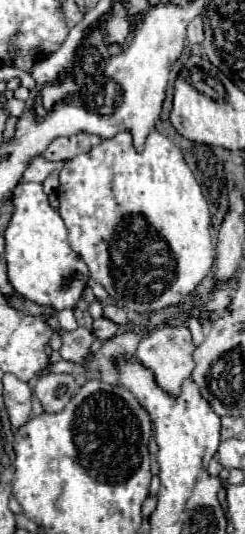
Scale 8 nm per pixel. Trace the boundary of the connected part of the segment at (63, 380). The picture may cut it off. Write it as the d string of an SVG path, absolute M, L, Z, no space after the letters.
M45 374L35 384L35 396L41 400L45 412L59 412L79 390L71 374Z

